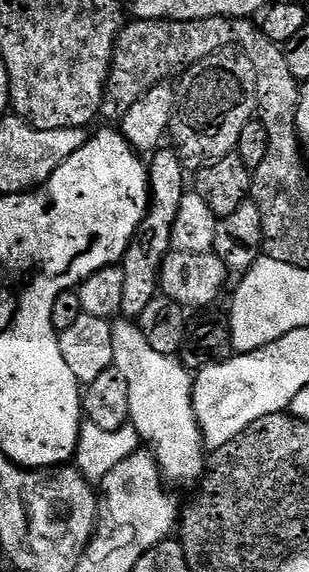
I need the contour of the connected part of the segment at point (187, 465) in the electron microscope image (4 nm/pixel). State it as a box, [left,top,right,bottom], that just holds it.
[112,320,207,483]

